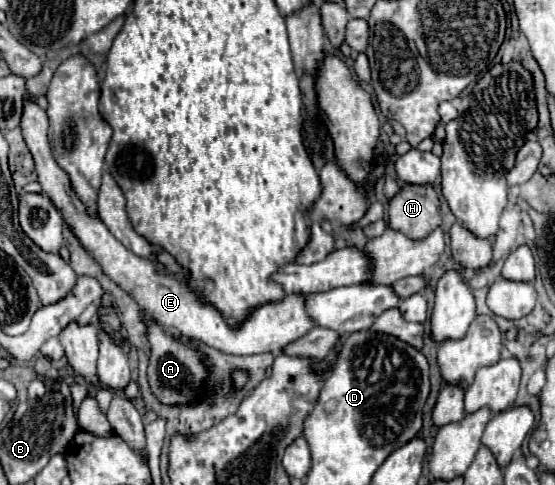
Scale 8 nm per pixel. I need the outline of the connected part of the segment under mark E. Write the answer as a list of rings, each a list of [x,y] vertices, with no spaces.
[[[26,101],[24,103],[24,115],[22,115],[22,135],[24,141],[34,157],[36,163],[36,173],[38,173],[38,183],[42,185],[42,193],[46,193],[56,209],[62,213],[66,225],[72,229],[80,245],[86,249],[86,253],[100,265],[102,273],[112,279],[120,289],[124,289],[138,305],[144,309],[158,325],[166,329],[178,329],[182,335],[202,341],[208,347],[220,349],[230,355],[254,355],[254,353],[280,353],[286,345],[290,345],[294,339],[300,339],[306,335],[316,323],[308,317],[306,313],[306,297],[300,293],[290,293],[286,295],[280,303],[268,303],[252,311],[252,315],[242,323],[230,329],[222,315],[200,301],[200,297],[182,281],[178,281],[174,275],[158,273],[154,269],[154,263],[150,259],[142,259],[122,247],[118,239],[106,229],[106,225],[100,221],[98,215],[92,215],[88,207],[74,195],[74,189],[70,187],[70,177],[62,167],[58,167],[50,143],[48,143],[48,117],[46,111],[40,109],[36,103]]]

